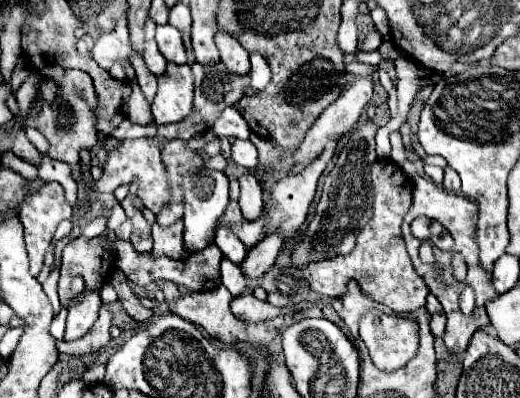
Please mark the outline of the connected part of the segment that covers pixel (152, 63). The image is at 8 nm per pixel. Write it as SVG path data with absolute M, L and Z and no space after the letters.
M147 18L147 22L145 22L145 50L143 50L143 58L145 58L147 68L155 76L161 76L165 72L167 60L163 58L163 54L157 48L157 42L155 42L155 22L151 18Z

